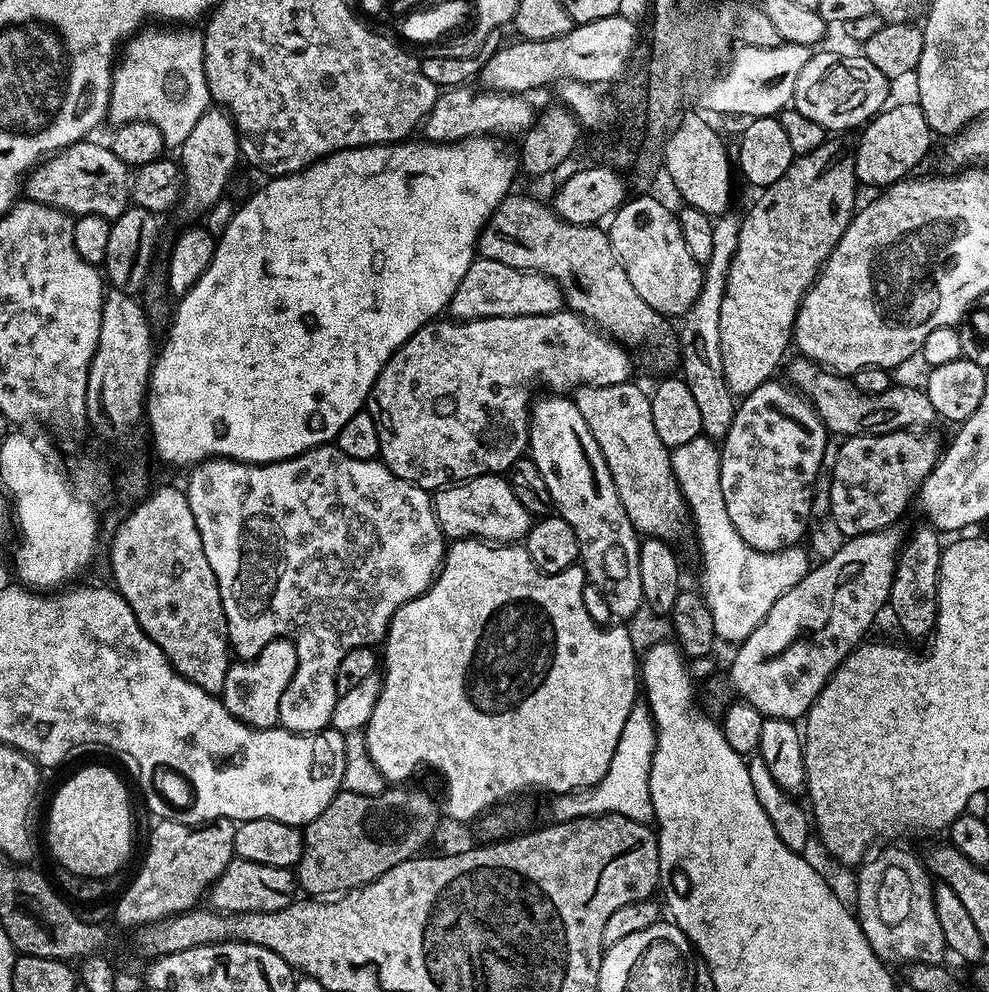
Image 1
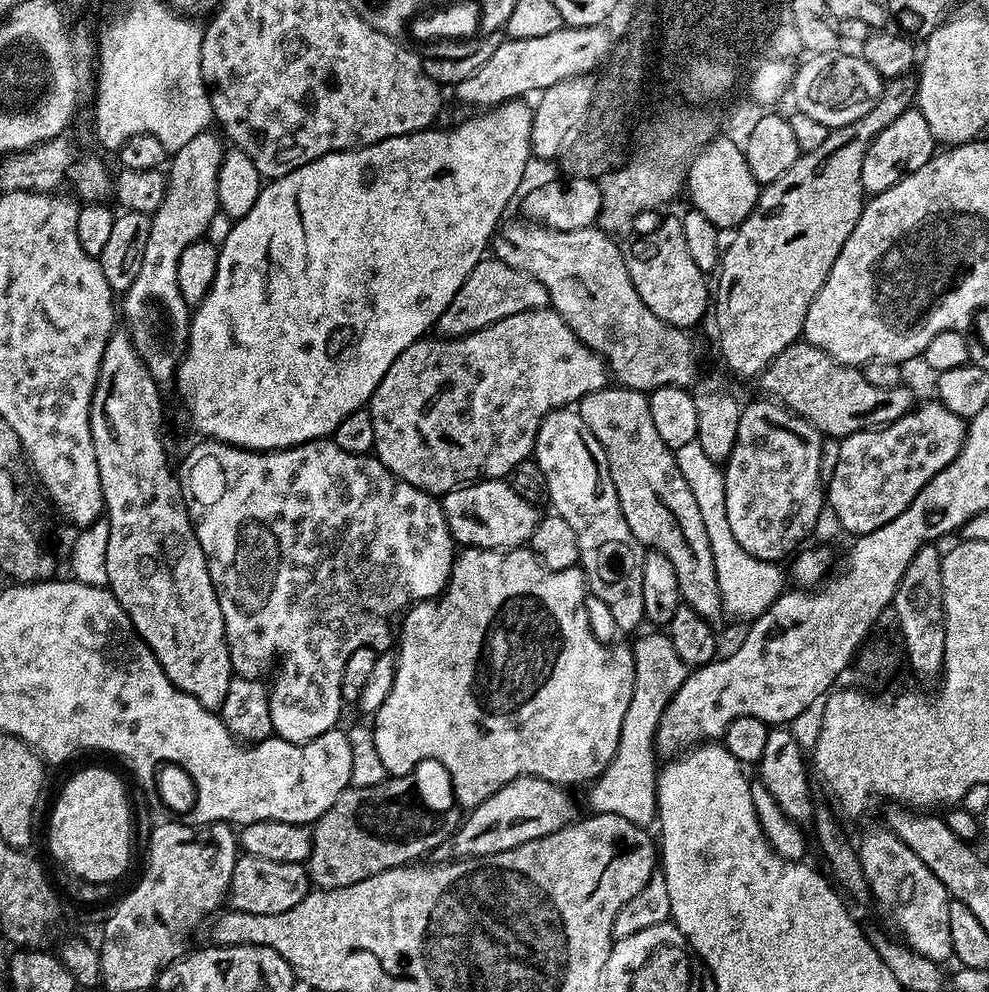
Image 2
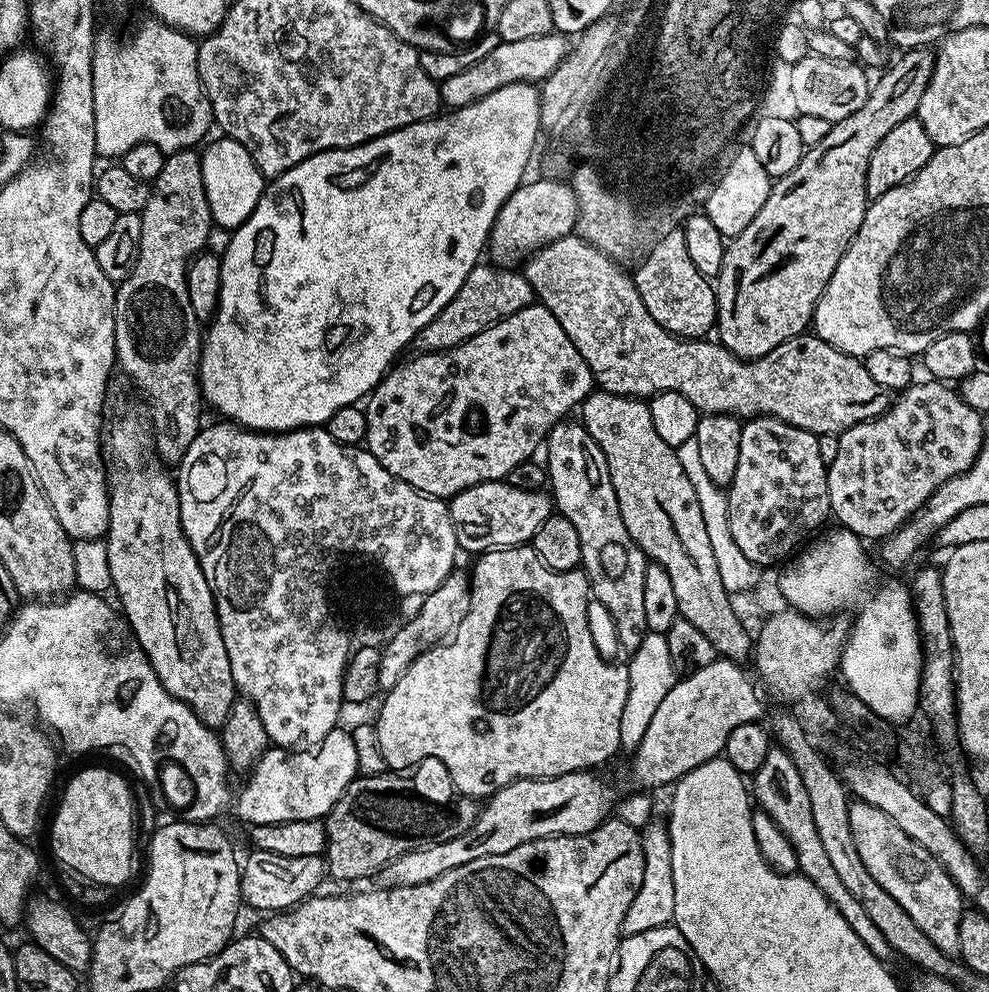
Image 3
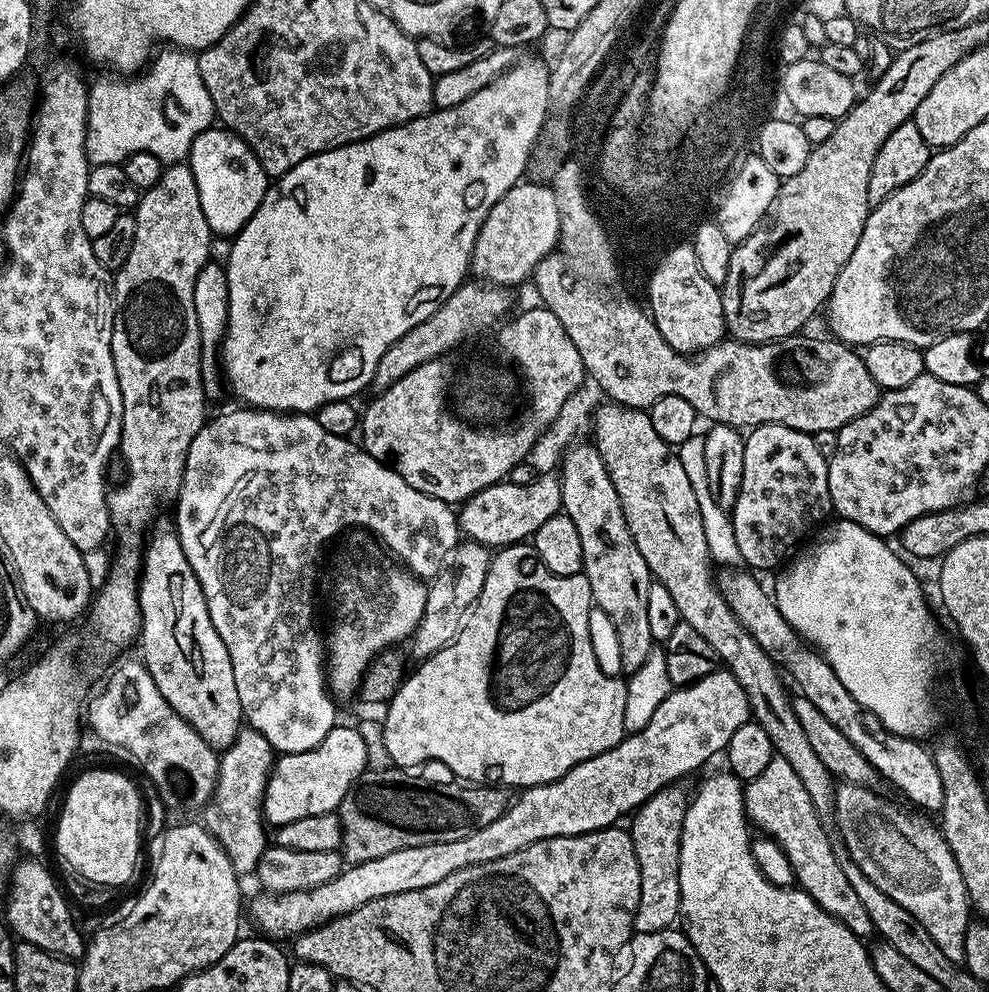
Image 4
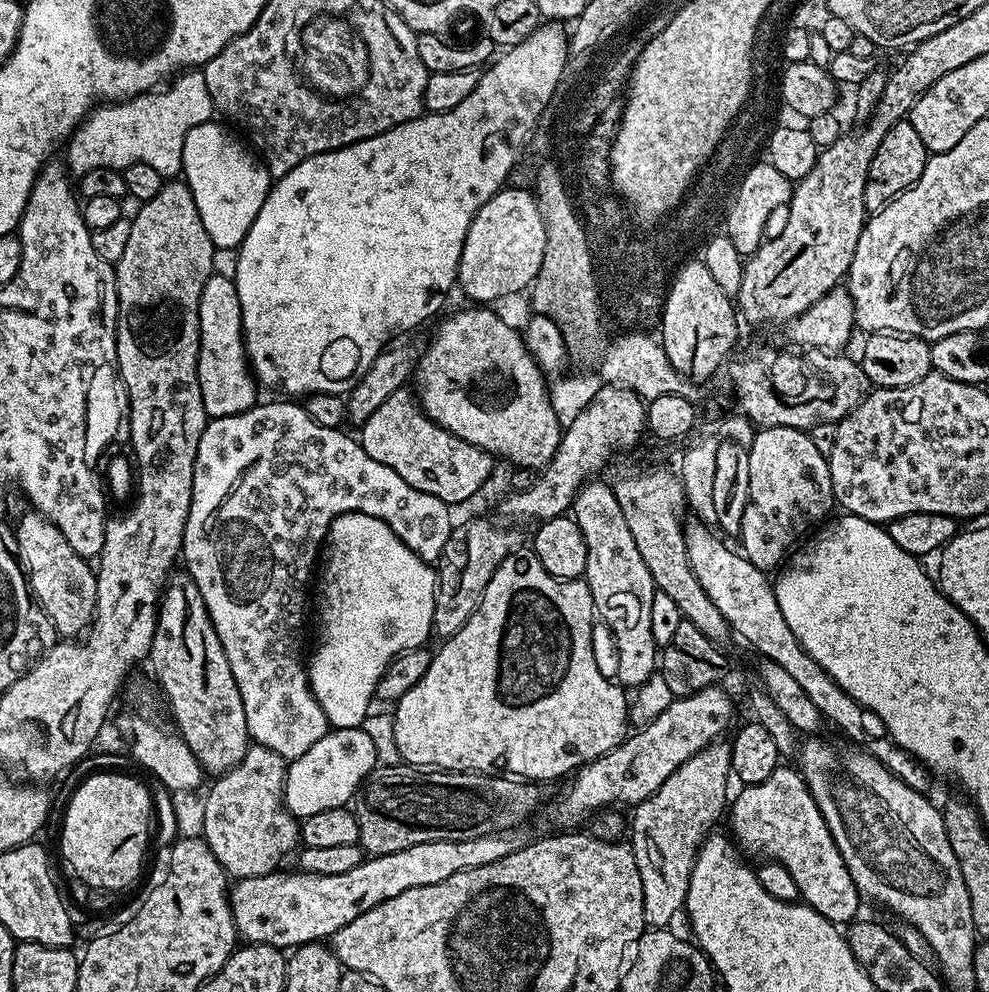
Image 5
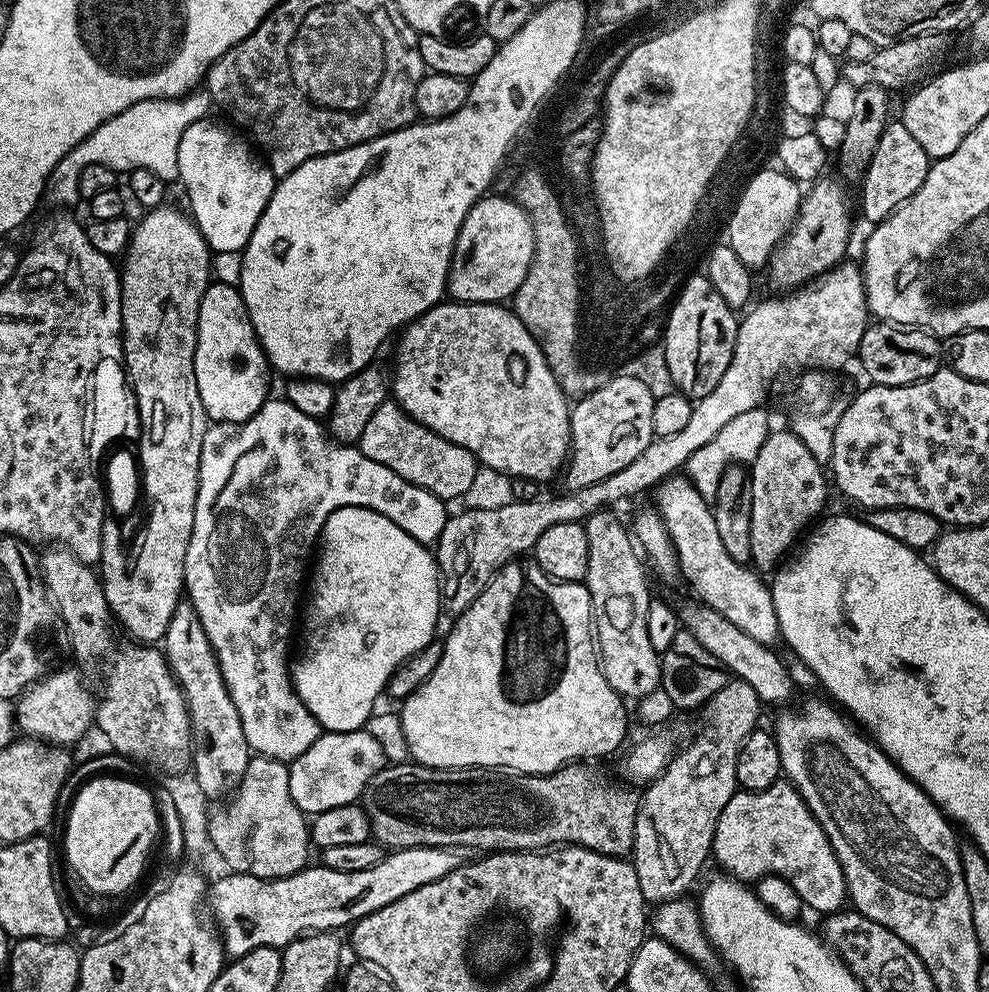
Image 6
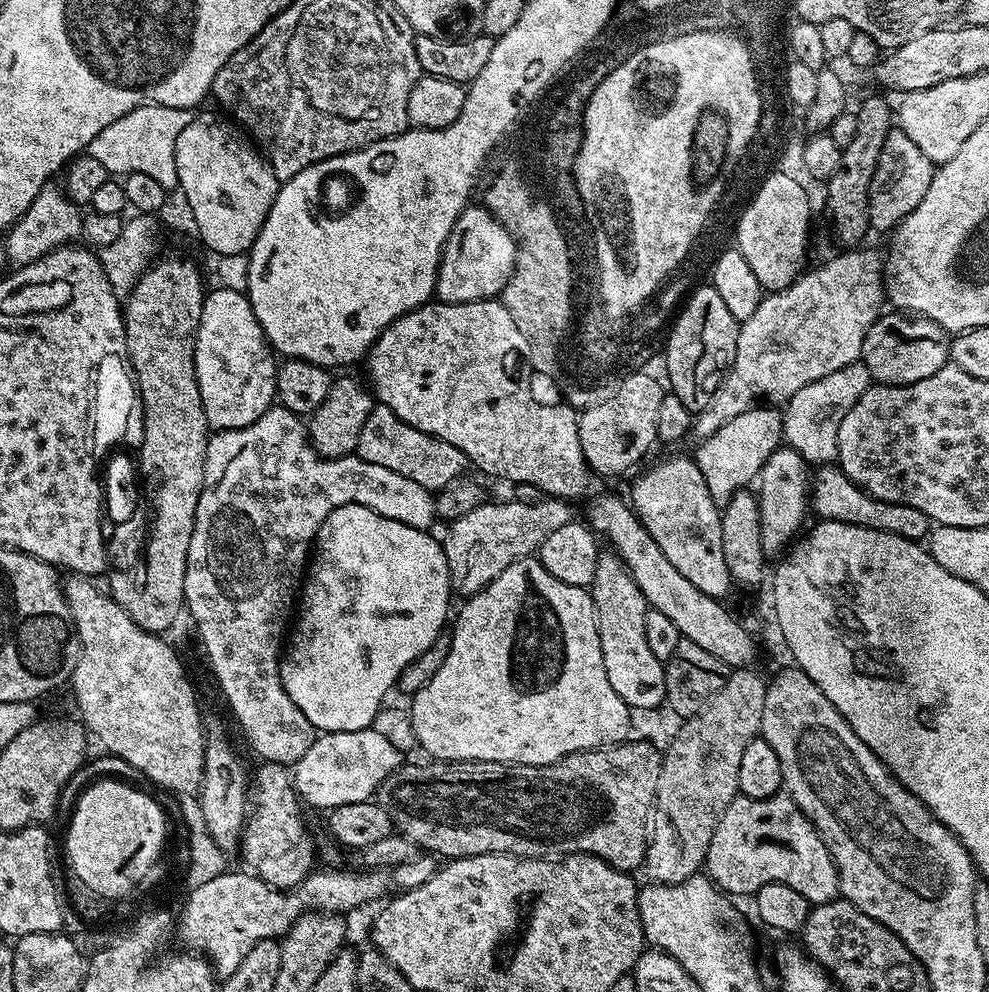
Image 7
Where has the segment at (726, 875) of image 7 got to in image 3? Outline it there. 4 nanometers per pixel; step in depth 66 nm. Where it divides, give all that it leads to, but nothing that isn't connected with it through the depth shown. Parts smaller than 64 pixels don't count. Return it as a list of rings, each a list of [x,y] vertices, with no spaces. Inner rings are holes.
[[[773,746],[766,754],[766,759],[762,761],[762,766],[758,766],[758,770],[751,777],[750,788],[758,808],[773,819],[778,830],[786,836],[790,846],[797,852],[799,875],[810,878],[810,882],[814,882],[814,886],[818,886],[818,890],[826,894],[826,898],[835,906],[838,914],[846,918],[850,930],[854,930],[854,934],[858,934],[858,938],[866,942],[866,950],[870,950],[870,954],[874,954],[879,960],[891,961],[894,953],[890,944],[886,942],[885,935],[874,926],[873,919],[866,914],[861,903],[845,887],[845,883],[834,870],[825,847],[822,846],[821,837],[818,835],[817,827],[814,826],[814,814],[810,811],[810,797],[806,795],[806,786],[802,786],[802,777],[798,775],[798,769],[794,766],[790,754],[779,746]]]

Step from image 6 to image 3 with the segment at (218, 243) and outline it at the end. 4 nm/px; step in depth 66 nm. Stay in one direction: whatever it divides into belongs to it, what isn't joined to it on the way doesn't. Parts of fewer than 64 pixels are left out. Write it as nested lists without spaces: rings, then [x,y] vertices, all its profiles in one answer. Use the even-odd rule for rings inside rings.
[[[219,139],[213,144],[205,143],[200,152],[203,182],[213,225],[235,230],[254,214],[254,206],[258,206],[266,187],[266,177],[258,170],[256,160],[242,142]]]

